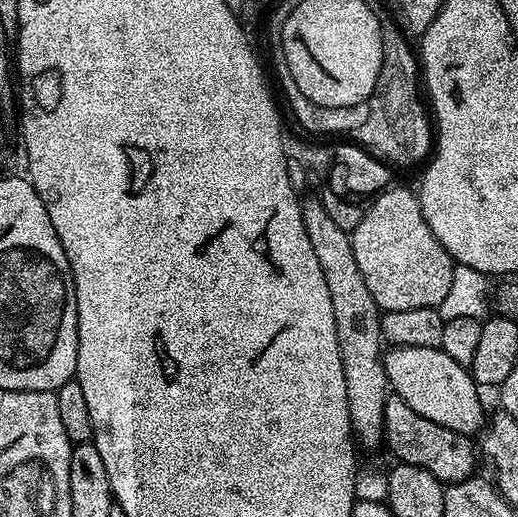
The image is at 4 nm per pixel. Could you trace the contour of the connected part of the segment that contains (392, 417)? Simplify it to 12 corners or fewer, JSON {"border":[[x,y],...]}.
{"border":[[399,395],[383,403],[384,448],[442,483],[474,476],[468,436]]}

